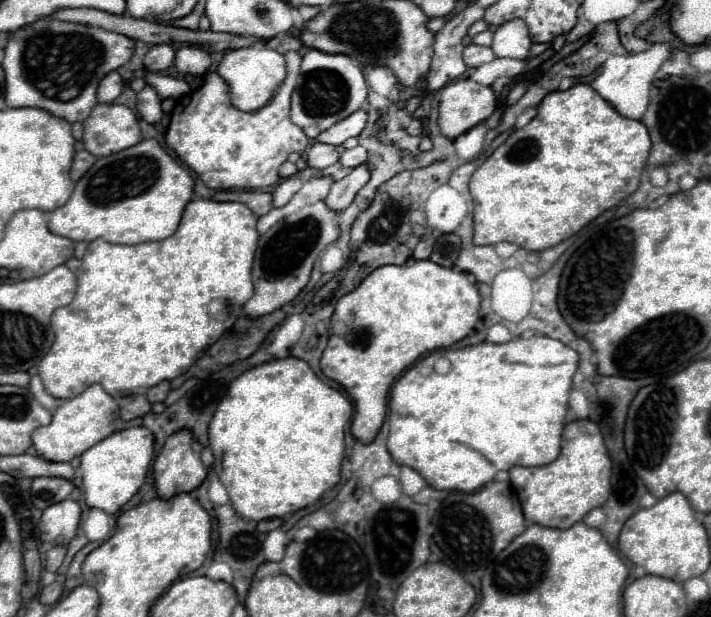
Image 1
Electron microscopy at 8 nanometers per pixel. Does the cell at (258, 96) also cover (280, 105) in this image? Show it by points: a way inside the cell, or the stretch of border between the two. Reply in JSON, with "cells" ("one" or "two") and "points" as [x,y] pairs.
{"cells":"two","points":[[248,113],[257,111],[258,109],[265,107],[273,99],[273,96],[275,96],[277,88],[280,88],[280,85],[282,85]]}

